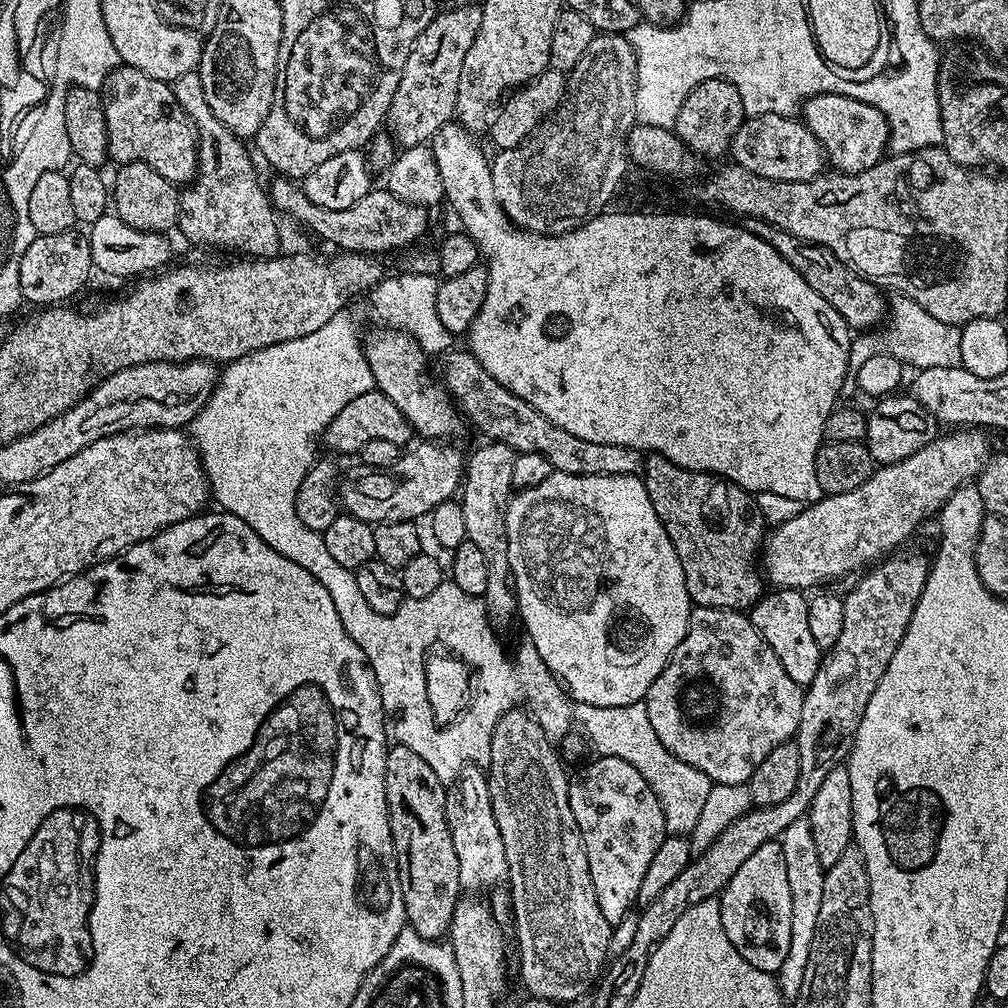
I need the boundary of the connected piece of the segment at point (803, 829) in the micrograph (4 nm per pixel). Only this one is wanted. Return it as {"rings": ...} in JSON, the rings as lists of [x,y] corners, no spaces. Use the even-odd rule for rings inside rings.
{"rings":[[[807,818],[786,826],[778,843],[786,858],[786,879],[790,881],[790,950],[775,977],[785,1001],[795,1002],[802,990],[802,978],[806,978],[806,962],[810,958],[810,942],[814,942],[814,929],[818,926],[826,870],[818,858],[814,834],[810,834]]]}

